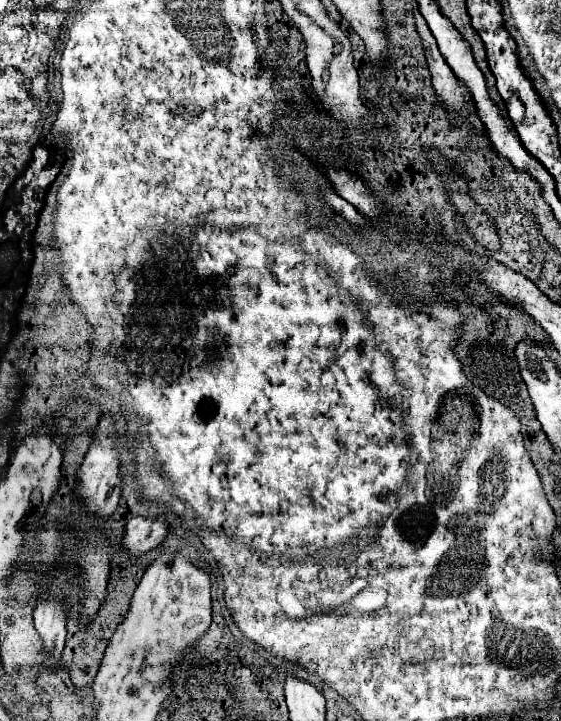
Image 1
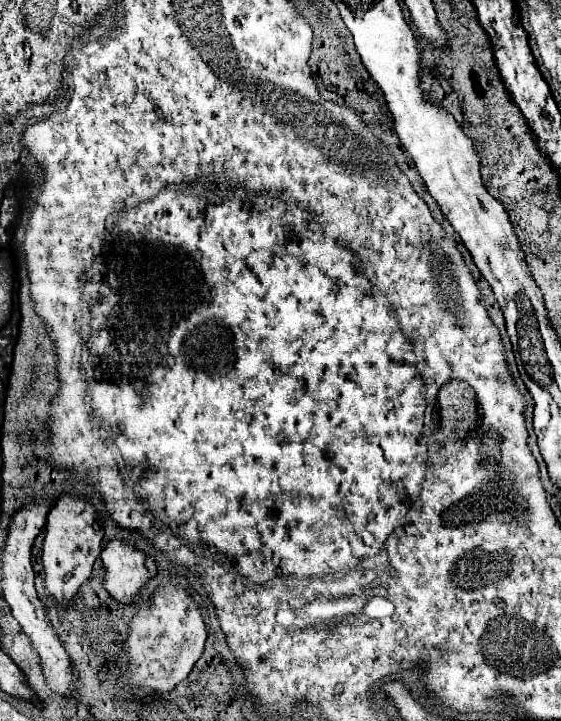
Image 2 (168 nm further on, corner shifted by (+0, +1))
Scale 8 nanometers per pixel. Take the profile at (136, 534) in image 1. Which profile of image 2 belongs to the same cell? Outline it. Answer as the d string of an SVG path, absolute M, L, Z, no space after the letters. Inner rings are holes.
M121 540L109 542L101 552L101 560L105 566L103 586L119 604L131 604L141 588L157 574L155 562Z

